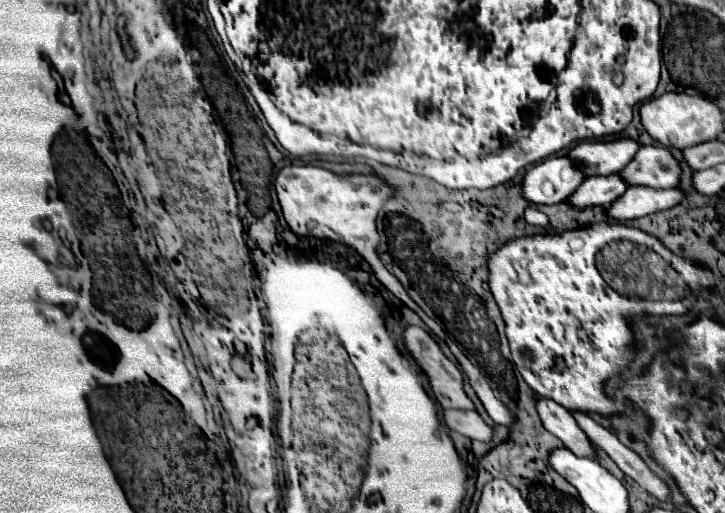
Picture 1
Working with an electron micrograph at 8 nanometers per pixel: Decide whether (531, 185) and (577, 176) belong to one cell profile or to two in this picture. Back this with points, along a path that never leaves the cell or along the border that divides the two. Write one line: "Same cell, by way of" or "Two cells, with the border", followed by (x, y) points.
Same cell, by way of (540, 197), (554, 198)

